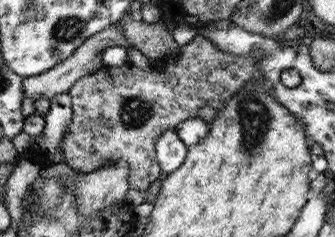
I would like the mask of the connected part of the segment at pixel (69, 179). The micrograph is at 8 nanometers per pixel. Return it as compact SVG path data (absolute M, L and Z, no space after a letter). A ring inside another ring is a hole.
M116 161L112 166L103 166L89 173L77 172L69 167L66 163L58 163L42 169L41 177L55 178L69 186L73 190L73 197L77 203L79 214L85 217L93 217L95 214L101 213L103 209L115 205L115 203L125 203L124 198L130 190L129 185L130 167L125 161Z

